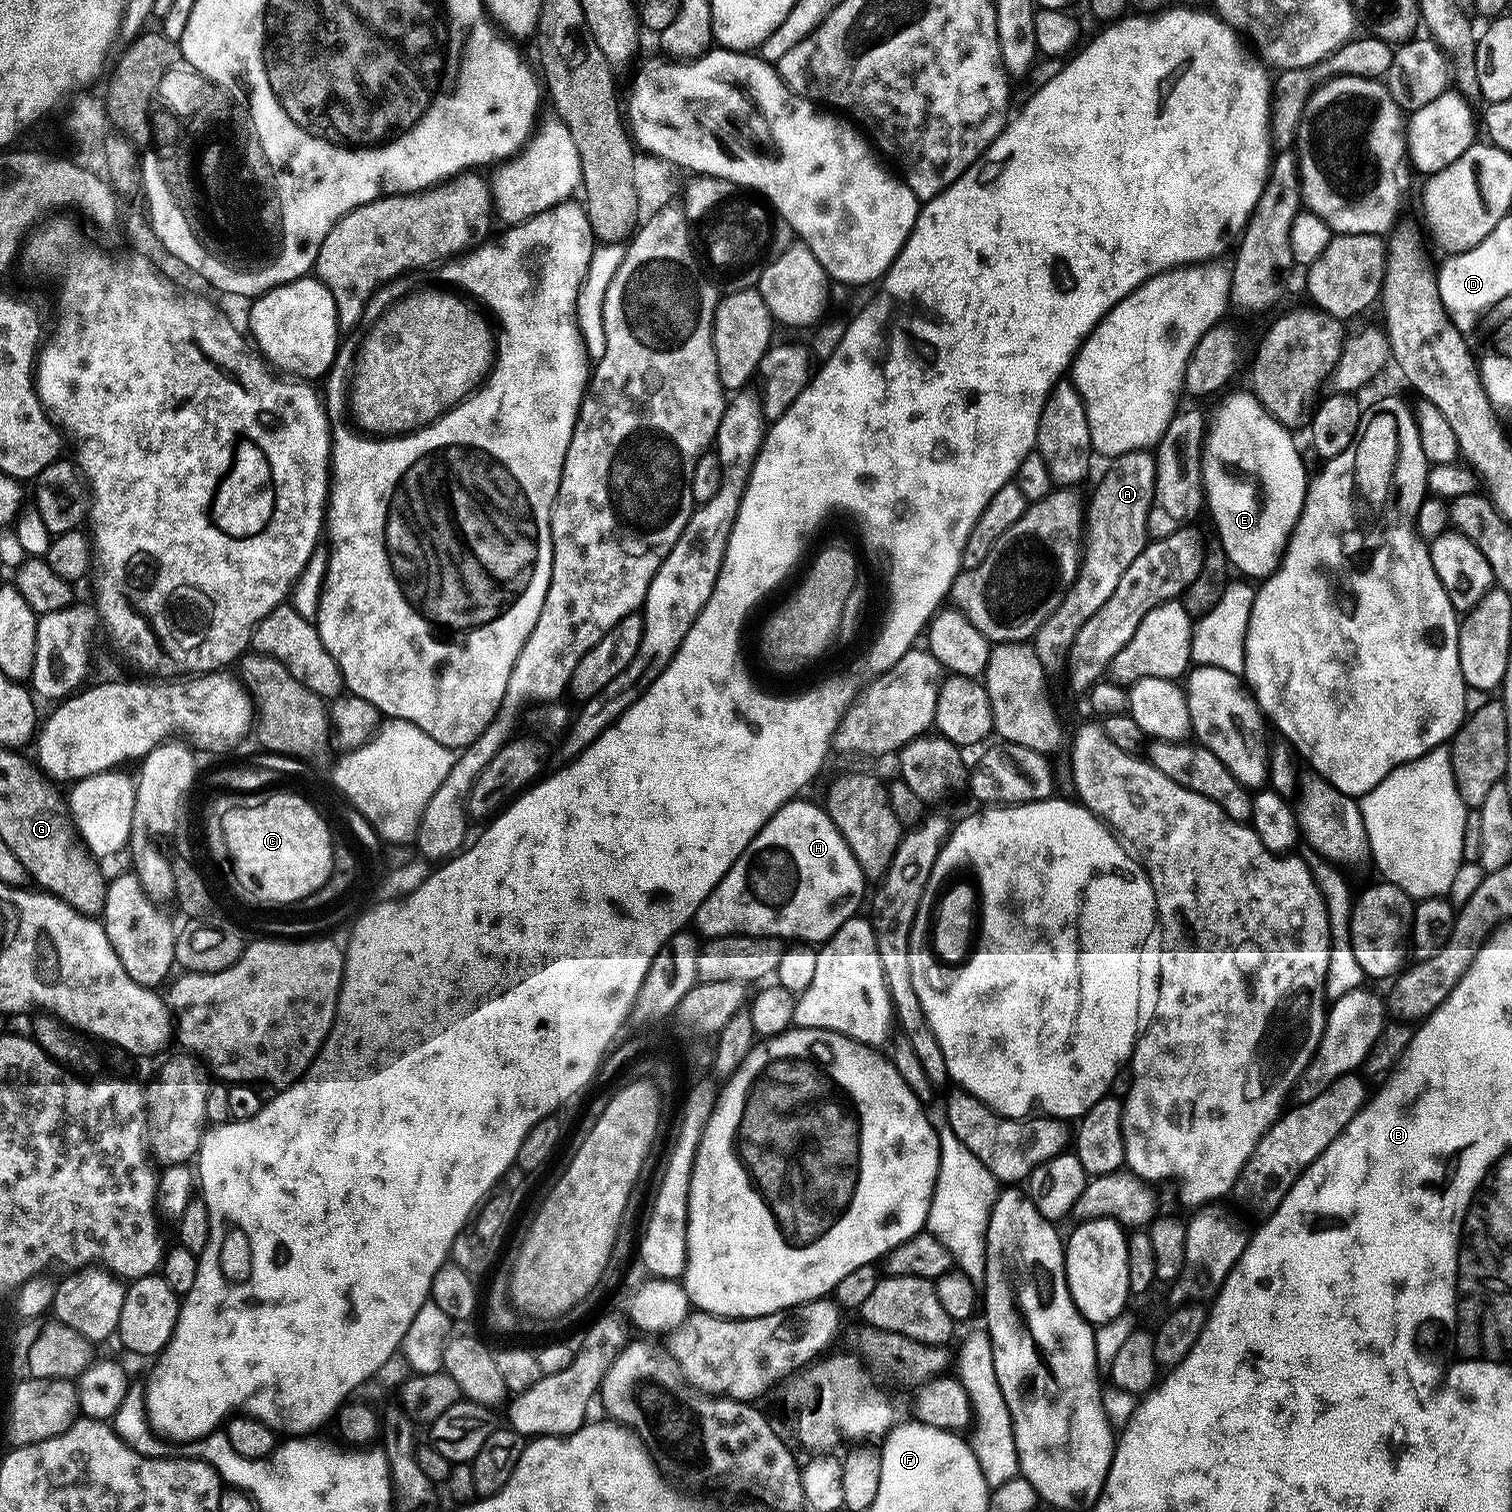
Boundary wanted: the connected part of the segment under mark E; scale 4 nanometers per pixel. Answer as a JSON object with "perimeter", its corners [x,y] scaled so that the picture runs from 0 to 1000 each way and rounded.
{"perimeter":[[[827,259],[815,259],[804,271],[802,272],[802,278],[800,277],[798,280],[798,285],[796,287],[796,296],[794,298],[794,315],[796,317],[796,329],[798,331],[798,338],[802,338],[804,341],[804,352],[807,354],[806,360],[810,363],[812,369],[812,372],[815,376],[817,376],[820,378],[823,378],[823,382],[833,381],[833,382],[838,382],[844,378],[847,373],[847,368],[849,366],[849,362],[852,360],[852,355],[854,354],[856,348],[860,342],[860,338],[862,334],[862,330],[865,326],[865,321],[866,319],[866,313],[862,313],[862,304],[860,302],[860,299],[857,297],[857,294],[854,292],[855,286],[850,283],[840,274],[833,267],[833,263]]]}

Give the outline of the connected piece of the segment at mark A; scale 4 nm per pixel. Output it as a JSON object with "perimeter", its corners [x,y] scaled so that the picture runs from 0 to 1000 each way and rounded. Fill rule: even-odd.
{"perimeter":[[[761,298],[745,299],[741,302],[737,302],[735,305],[733,313],[725,320],[725,323],[722,325],[722,329],[718,331],[718,341],[716,344],[716,365],[714,368],[712,381],[709,384],[709,387],[704,392],[702,398],[694,405],[697,411],[702,410],[704,414],[708,413],[710,417],[716,417],[720,409],[728,403],[728,401],[731,398],[734,393],[737,393],[737,384],[742,382],[745,380],[745,374],[753,369],[753,366],[757,363],[757,360],[760,359],[759,353],[759,341],[762,334],[762,328],[763,327],[763,319],[765,318],[765,302]],[[722,368],[730,368],[730,381],[733,384],[729,384],[728,381],[720,381],[725,376],[725,370]]]}

